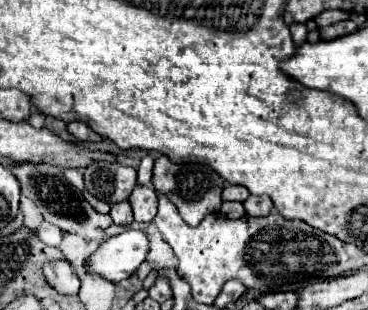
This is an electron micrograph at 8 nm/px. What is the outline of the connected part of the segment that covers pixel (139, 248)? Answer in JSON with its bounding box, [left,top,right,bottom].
[89,230,149,282]

